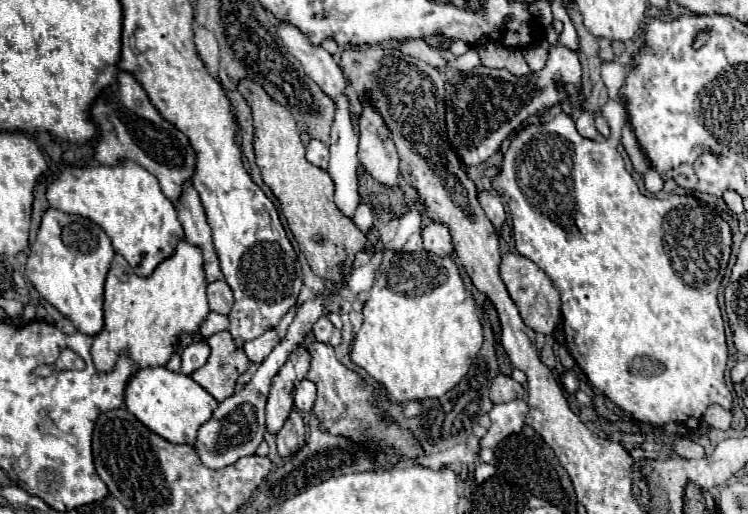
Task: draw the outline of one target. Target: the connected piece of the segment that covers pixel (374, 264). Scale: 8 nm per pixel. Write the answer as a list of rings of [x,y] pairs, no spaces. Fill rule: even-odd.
[[[366,251],[357,253],[354,261],[354,269],[347,281],[347,287],[350,290],[347,294],[351,298],[355,298],[353,295],[358,295],[362,288],[371,289],[376,273],[383,263],[385,255],[384,252],[374,253],[373,256]]]

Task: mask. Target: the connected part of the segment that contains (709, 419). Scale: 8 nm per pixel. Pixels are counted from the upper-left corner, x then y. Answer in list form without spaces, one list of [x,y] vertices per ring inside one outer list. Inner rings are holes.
[[[713,404],[713,406],[709,406],[709,408],[705,410],[703,420],[705,420],[709,426],[717,428],[717,430],[731,430],[731,412],[729,412],[729,410],[723,410],[723,408],[717,406],[717,404]]]

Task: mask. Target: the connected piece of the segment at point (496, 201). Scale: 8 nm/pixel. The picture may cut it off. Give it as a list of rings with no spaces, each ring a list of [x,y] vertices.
[[[483,190],[483,192],[477,194],[477,200],[479,200],[481,208],[485,210],[487,218],[491,220],[491,224],[495,228],[501,228],[503,222],[505,222],[505,210],[503,210],[503,204],[501,204],[501,196]]]

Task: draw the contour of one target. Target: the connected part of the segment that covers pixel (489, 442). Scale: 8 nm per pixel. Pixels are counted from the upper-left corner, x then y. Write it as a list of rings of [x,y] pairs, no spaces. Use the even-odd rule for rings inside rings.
[[[511,400],[511,402],[505,402],[505,404],[493,406],[491,412],[489,412],[491,426],[489,426],[487,434],[479,440],[479,446],[481,448],[483,446],[495,448],[509,434],[521,432],[521,428],[525,426],[527,412],[529,412],[529,406],[523,400]]]

